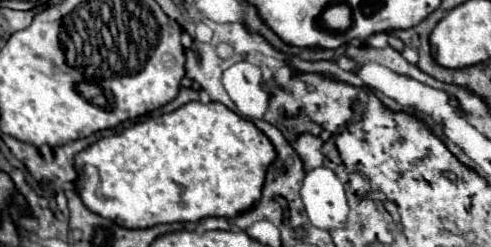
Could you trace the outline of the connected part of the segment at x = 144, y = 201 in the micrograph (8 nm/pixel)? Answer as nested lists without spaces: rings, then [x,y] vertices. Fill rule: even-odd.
[[[190,101],[172,113],[134,123],[120,133],[108,135],[74,157],[84,207],[126,229],[146,229],[160,223],[200,221],[204,217],[236,217],[258,201],[266,165],[274,161],[274,147],[252,121],[238,117],[222,103],[202,105]]]

